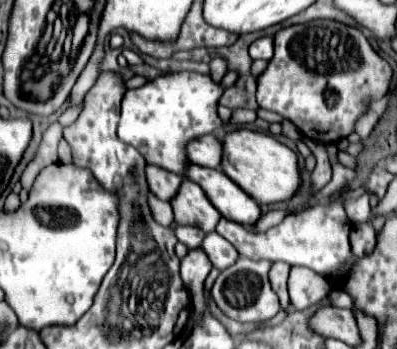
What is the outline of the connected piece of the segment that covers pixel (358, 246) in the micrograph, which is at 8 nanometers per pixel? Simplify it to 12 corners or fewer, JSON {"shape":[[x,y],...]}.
{"shape":[[371,222],[353,224],[351,248],[365,256],[375,248]]}

